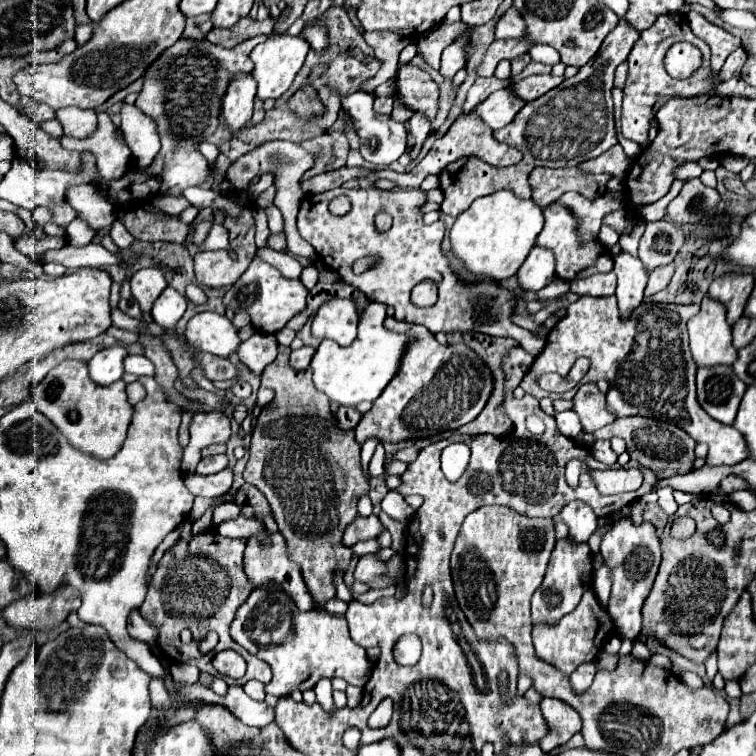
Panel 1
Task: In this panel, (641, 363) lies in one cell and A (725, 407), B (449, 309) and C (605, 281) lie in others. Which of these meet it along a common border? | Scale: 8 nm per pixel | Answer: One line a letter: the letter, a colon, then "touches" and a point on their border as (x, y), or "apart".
A: touches (701, 405)
B: touches (543, 347)
C: touches (596, 297)

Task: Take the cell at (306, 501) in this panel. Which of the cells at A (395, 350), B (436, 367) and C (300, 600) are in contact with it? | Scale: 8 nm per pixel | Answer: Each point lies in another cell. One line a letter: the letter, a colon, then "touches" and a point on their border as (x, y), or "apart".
A: touches (315, 386)
B: touches (355, 438)
C: touches (299, 567)

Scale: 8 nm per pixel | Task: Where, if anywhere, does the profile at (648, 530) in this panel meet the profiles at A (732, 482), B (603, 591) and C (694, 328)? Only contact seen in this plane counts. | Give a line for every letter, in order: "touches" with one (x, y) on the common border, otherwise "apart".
A: apart
B: touches (610, 584)
C: apart

